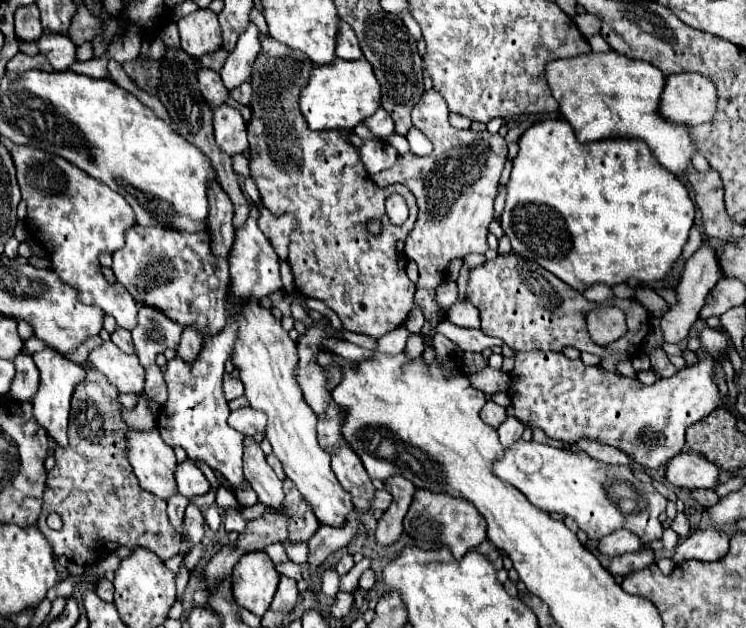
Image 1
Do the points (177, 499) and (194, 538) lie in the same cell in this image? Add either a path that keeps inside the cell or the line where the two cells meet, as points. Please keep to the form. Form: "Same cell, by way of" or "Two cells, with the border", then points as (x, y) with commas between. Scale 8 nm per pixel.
Two cells, with the border (184, 539), (185, 532), (183, 531), (182, 525), (184, 514), (189, 503)

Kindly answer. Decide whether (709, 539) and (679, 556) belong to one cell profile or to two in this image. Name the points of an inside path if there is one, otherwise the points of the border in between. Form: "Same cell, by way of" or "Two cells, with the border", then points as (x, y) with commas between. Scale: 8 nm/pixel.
Same cell, by way of (692, 542)

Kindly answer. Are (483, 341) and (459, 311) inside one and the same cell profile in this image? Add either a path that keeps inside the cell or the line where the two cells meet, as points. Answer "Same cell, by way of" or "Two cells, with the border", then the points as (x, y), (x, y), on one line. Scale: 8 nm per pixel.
Two cells, with the border (445, 318), (459, 327), (473, 329), (481, 328)

